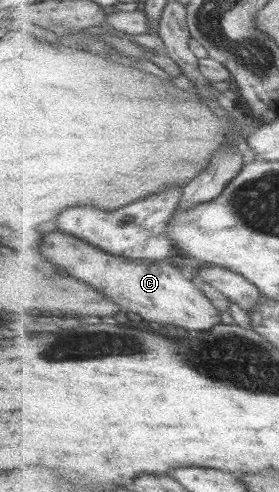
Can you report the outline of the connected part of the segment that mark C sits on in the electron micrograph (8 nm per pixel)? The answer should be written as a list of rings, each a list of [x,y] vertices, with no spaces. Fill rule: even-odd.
[[[63,232],[47,236],[43,254],[57,266],[65,268],[71,276],[89,283],[105,293],[109,299],[121,303],[122,310],[135,316],[143,316],[141,320],[175,324],[201,332],[209,332],[215,326],[223,324],[222,310],[215,306],[207,293],[183,268],[175,265],[175,260],[171,257],[165,260],[125,258]]]

